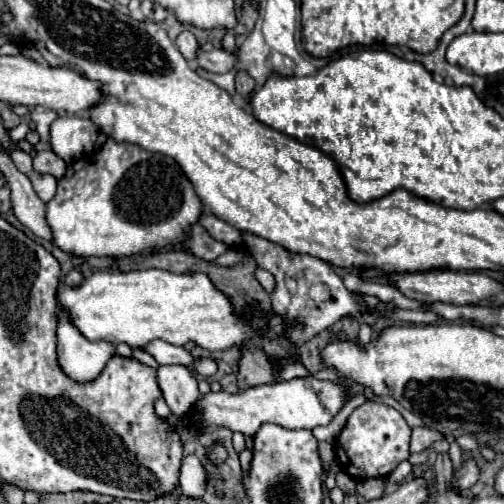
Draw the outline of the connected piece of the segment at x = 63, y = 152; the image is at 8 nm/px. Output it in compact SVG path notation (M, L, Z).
M86 115L58 117L50 125L52 151L66 163L72 163L92 153L96 137L98 137L98 127Z

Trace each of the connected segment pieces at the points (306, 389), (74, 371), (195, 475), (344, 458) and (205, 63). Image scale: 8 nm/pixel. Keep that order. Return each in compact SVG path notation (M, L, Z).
M298 377L290 381L248 387L234 395L228 391L218 391L218 393L210 391L202 395L202 399L194 405L188 417L182 417L180 421L168 417L166 423L174 425L176 433L186 431L188 435L194 437L208 433L212 427L226 427L230 431L240 431L252 437L262 423L276 423L286 429L314 429L318 425L328 425L342 407L344 407L344 385L320 381L314 377Z
M64 313L64 317L60 317L58 323L60 323L58 325L58 363L60 363L60 369L68 377L72 377L72 381L78 381L78 383L94 381L102 373L102 369L108 363L108 359L114 355L114 345L108 343L108 341L96 341L96 343L88 341L70 323L70 319L66 317L66 313Z
M186 455L180 467L180 487L188 497L202 497L206 493L208 473L196 455Z
M366 399L360 407L352 411L348 417L338 441L336 441L336 457L340 465L352 479L368 479L368 477L386 477L396 465L408 459L408 443L410 443L410 427L404 417L386 403L376 403Z
M212 49L212 51L196 51L196 67L202 67L212 73L226 73L236 65L236 55L228 55L222 49Z

